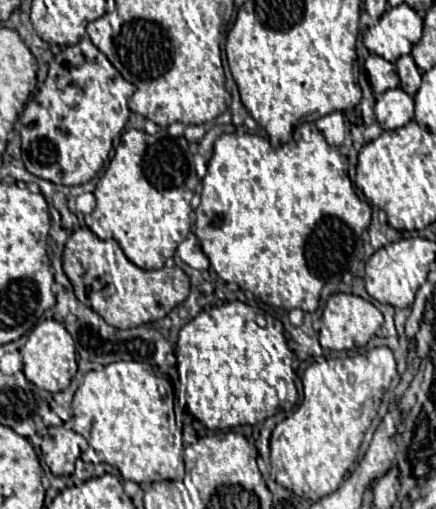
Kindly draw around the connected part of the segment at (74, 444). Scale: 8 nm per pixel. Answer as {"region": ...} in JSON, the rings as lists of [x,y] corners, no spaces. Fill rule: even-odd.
{"region":[[[64,425],[50,426],[40,446],[44,454],[44,462],[56,476],[72,474],[76,460],[88,447],[86,439],[72,432],[71,429],[64,428]]]}

